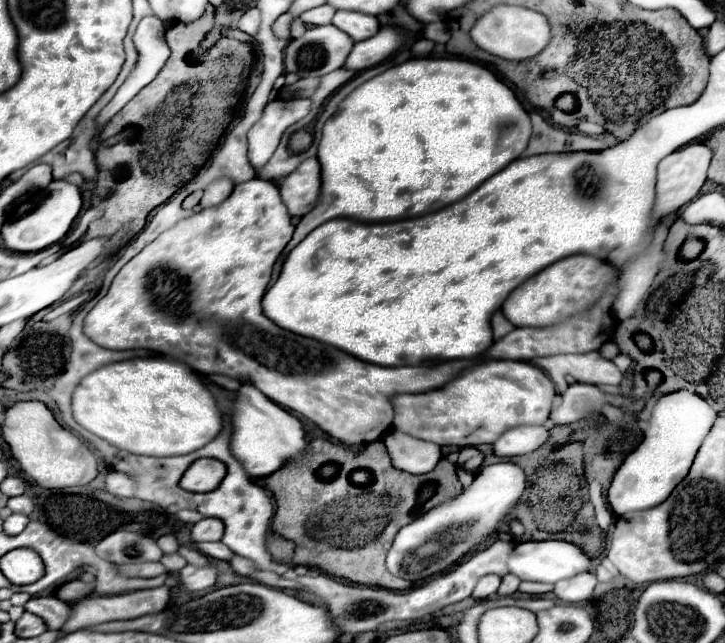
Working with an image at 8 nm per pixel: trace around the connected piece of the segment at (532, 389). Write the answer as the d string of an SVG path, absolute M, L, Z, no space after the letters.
M487 361L461 371L453 381L439 389L417 395L395 395L393 429L409 433L411 437L423 441L433 441L437 445L469 447L481 443L495 443L507 429L513 429L517 425L543 425L549 417L553 397L555 385L539 367L525 361Z

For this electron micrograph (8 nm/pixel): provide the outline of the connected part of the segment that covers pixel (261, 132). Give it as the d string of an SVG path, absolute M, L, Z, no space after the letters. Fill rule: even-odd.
M273 99L261 119L249 129L249 161L253 167L263 167L277 149L287 127L309 113L309 99Z

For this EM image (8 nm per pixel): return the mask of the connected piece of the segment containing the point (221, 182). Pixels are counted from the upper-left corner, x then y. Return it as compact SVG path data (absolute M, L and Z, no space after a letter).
M221 177L221 179L213 181L213 183L205 189L199 207L201 207L201 209L207 209L207 207L219 205L221 201L225 201L225 199L233 193L233 187L235 187L235 183L233 183L229 177Z

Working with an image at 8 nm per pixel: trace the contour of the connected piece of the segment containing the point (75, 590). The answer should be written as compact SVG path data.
M75 579L75 581L65 583L65 585L57 591L57 597L61 597L65 603L73 603L73 601L75 601L75 599L79 599L81 595L85 597L85 595L93 593L93 589L95 589L95 585L93 585L93 583L83 583L83 581Z

